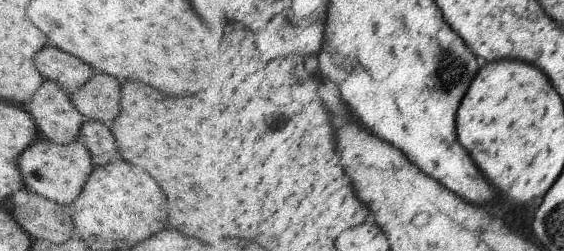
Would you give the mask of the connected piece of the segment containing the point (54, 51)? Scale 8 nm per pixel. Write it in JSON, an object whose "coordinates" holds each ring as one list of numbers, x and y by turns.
{"coordinates":[[48,45,34,56,34,63,46,80,52,80,69,95,76,93,96,73,79,57]]}

